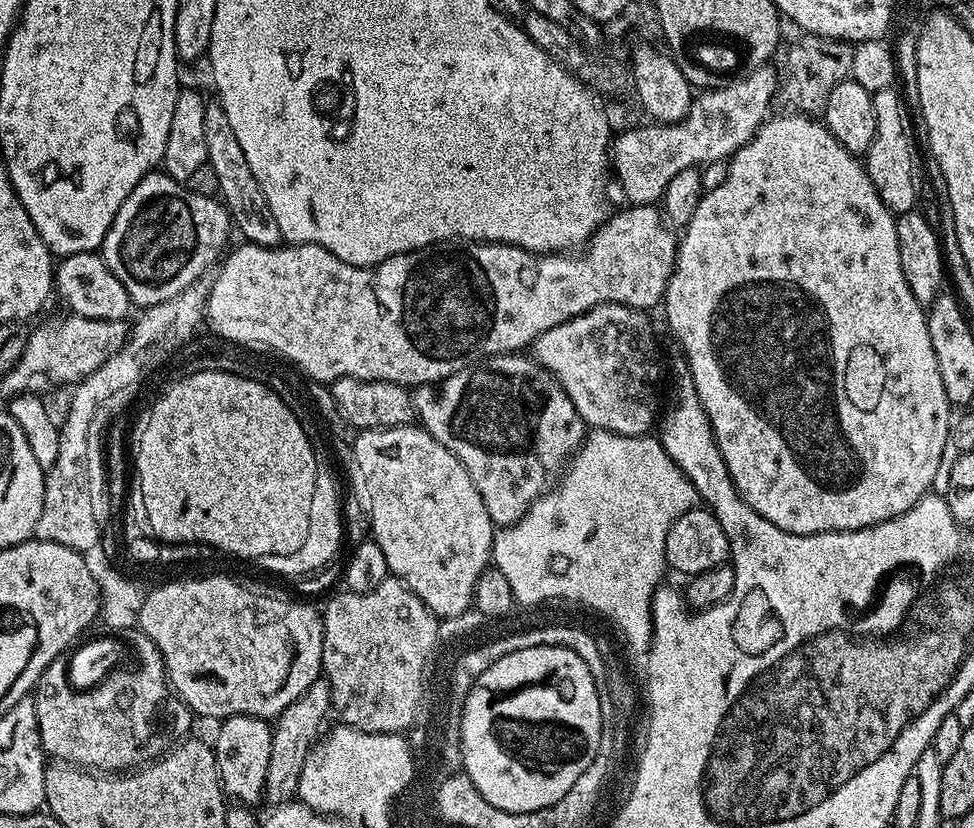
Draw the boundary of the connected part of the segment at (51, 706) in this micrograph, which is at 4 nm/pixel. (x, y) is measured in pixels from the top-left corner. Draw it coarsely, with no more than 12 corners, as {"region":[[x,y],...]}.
{"region":[[154,642],[92,688],[54,658],[34,689],[49,757],[119,774],[194,713]]}

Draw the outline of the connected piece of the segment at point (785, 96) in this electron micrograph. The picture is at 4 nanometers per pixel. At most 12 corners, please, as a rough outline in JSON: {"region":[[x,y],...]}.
{"region":[[801,35],[788,50],[778,98],[823,115],[851,75],[854,46]]}

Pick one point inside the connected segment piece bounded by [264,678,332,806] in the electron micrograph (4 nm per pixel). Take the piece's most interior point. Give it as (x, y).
(294, 733)

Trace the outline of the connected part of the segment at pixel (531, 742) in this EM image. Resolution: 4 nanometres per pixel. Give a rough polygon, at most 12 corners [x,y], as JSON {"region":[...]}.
{"region":[[562,646],[506,654],[461,711],[491,806],[552,806],[598,754],[599,692]]}

